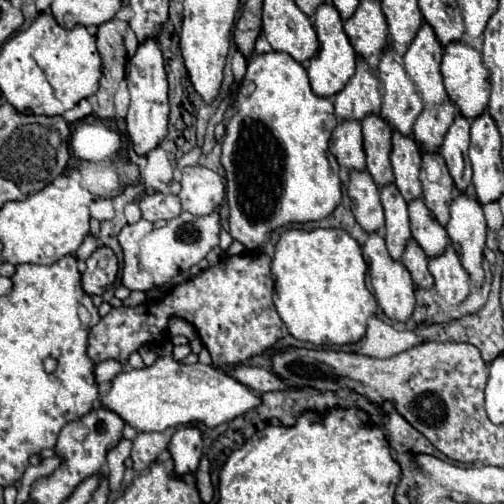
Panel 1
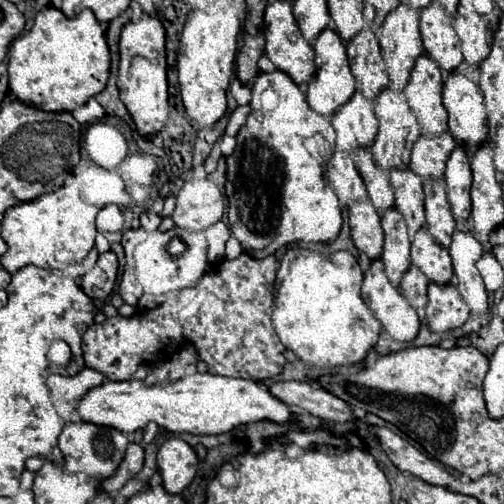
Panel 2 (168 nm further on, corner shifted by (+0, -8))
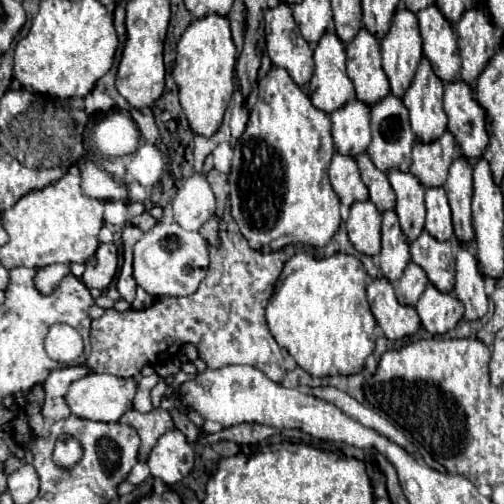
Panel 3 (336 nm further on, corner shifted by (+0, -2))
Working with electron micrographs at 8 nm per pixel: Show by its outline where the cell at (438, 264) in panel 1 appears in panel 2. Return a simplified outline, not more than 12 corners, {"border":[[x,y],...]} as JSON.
{"border":[[428,284],[426,316],[434,332],[470,318],[454,284]]}

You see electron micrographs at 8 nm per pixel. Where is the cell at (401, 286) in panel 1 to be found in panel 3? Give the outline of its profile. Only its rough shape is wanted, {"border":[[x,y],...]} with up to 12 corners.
{"border":[[388,278],[368,284],[368,304],[390,340],[414,336],[420,318]]}

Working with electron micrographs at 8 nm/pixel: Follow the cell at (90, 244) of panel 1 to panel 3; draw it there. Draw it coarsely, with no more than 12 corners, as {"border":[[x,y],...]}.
{"border":[[68,264],[44,266],[36,274],[36,288],[52,292],[70,272]]}

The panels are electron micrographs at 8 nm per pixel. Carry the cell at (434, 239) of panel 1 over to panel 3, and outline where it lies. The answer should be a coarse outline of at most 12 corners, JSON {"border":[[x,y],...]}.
{"border":[[426,230],[410,244],[412,262],[442,292],[454,286],[454,252]]}

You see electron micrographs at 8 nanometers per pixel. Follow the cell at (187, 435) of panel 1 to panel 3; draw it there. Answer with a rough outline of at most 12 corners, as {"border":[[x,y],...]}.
{"border":[[178,428],[152,448],[152,476],[172,486],[192,470],[194,450]]}

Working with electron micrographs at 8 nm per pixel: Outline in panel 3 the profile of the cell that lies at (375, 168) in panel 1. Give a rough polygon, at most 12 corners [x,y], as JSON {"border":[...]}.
{"border":[[364,172],[378,210],[392,210],[396,194],[384,172]]}

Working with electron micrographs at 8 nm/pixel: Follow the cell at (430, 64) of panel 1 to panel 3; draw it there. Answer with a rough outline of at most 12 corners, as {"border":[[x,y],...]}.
{"border":[[424,58],[402,102],[416,138],[446,130],[444,82]]}

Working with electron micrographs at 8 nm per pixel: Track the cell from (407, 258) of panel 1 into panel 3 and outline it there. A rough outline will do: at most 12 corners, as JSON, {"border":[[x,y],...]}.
{"border":[[410,262],[396,282],[400,302],[414,306],[428,286],[426,272]]}

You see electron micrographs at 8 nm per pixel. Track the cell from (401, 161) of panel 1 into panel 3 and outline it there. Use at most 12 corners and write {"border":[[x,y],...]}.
{"border":[[390,170],[396,214],[408,242],[424,228],[424,186]]}

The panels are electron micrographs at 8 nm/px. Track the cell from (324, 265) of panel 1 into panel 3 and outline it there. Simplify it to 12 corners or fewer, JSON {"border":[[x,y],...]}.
{"border":[[294,254],[266,306],[312,376],[374,352],[370,276],[350,254]]}

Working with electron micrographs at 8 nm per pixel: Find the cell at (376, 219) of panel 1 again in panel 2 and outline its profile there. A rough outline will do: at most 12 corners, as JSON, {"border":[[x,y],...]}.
{"border":[[370,198],[350,206],[352,238],[368,258],[380,258],[384,230]]}

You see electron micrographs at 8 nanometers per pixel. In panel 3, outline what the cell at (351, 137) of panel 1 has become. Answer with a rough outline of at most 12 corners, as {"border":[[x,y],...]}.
{"border":[[336,152],[328,178],[342,204],[368,200],[356,160]]}

